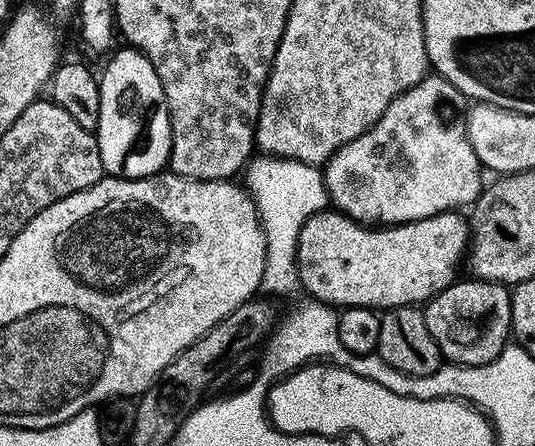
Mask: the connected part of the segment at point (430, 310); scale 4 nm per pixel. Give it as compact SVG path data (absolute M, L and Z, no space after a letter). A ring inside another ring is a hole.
M456 279L428 301L424 320L446 361L464 366L488 364L503 352L511 334L511 292L488 280L466 279Z

